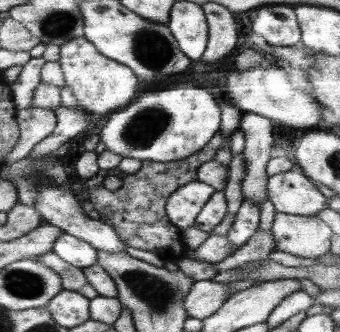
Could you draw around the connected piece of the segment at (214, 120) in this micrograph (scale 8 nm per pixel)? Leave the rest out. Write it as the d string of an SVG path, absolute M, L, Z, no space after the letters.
M173 86L167 90L141 92L139 98L117 113L110 114L99 138L105 144L105 150L116 152L123 158L138 158L141 161L171 162L187 158L201 150L221 130L222 110L219 110L215 98L205 87Z

